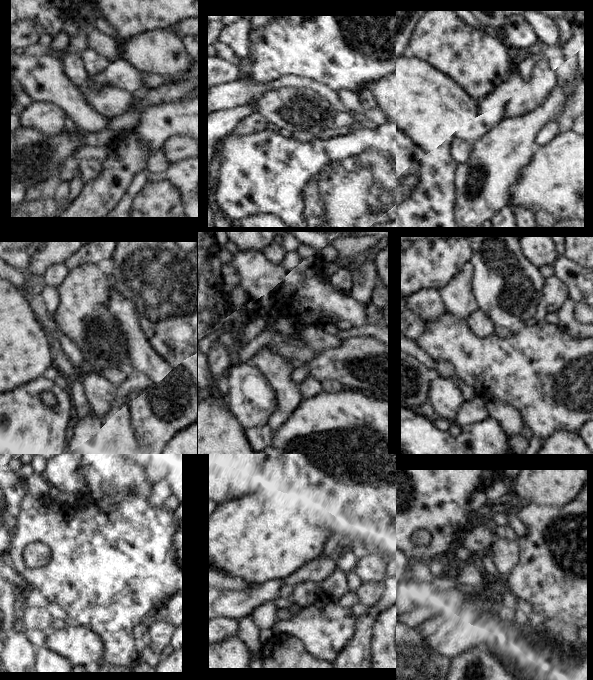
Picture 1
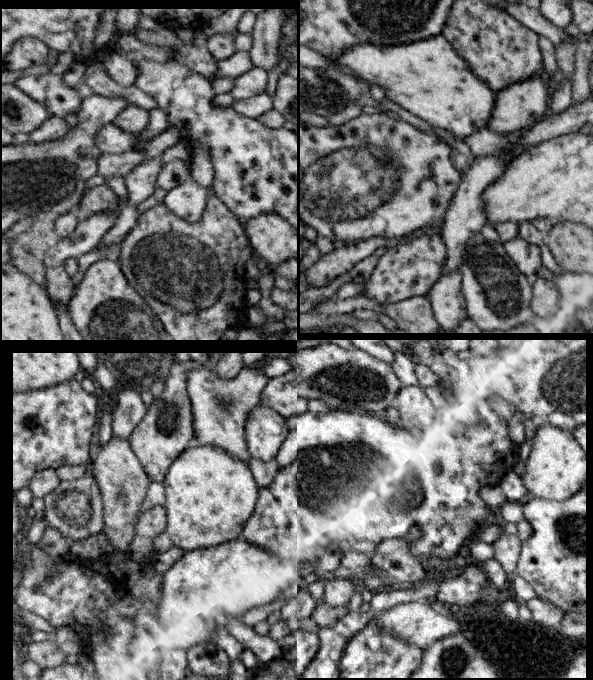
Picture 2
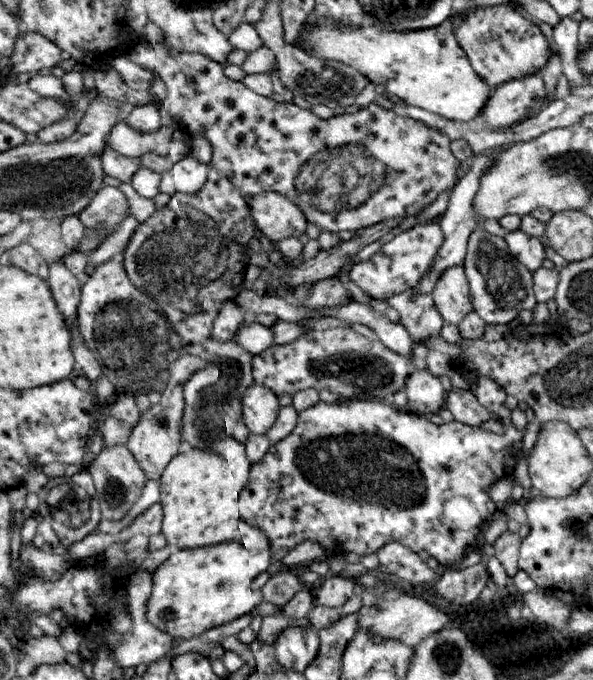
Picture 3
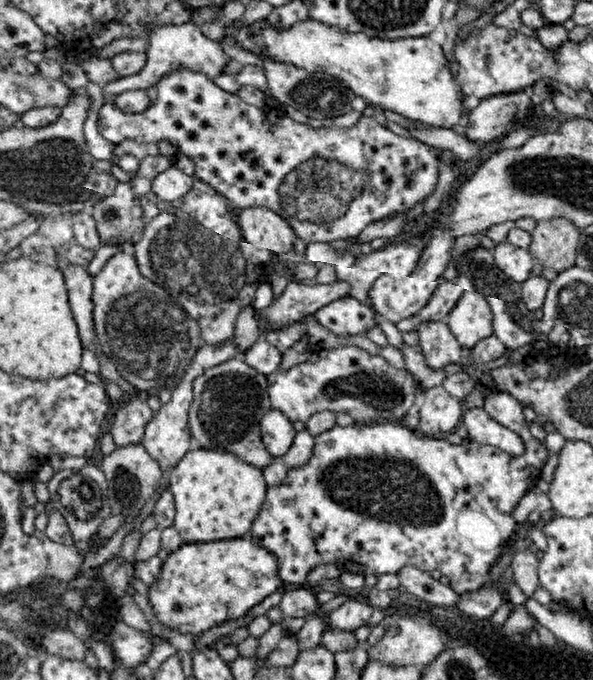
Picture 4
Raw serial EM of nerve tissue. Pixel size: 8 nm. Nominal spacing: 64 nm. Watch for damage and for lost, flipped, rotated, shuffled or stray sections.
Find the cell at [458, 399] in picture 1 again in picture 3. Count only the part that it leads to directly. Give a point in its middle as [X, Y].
[425, 394]

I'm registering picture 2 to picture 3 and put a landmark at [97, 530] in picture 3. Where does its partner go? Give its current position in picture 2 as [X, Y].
[101, 534]

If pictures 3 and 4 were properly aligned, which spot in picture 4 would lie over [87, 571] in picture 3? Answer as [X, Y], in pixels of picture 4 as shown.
[100, 563]

